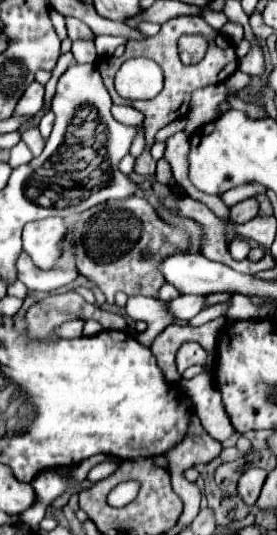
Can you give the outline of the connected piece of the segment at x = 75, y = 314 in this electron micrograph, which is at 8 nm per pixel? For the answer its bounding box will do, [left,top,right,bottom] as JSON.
[27,293,127,339]

